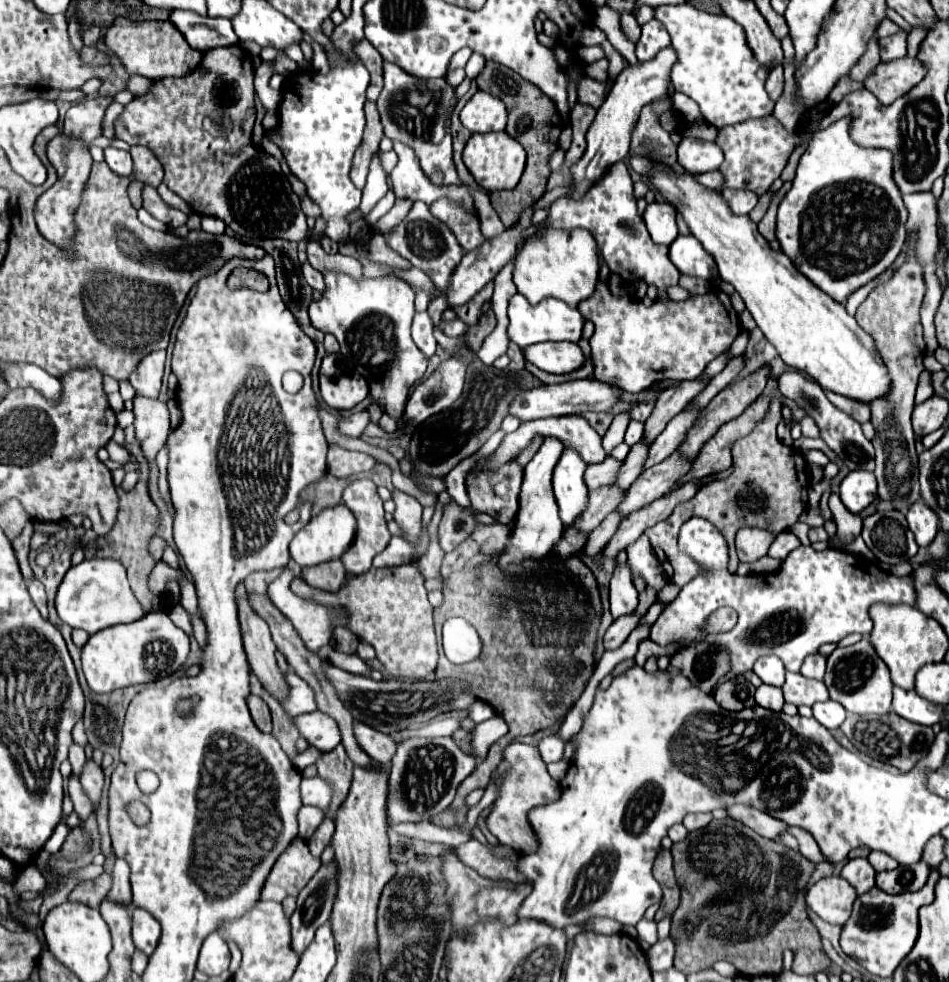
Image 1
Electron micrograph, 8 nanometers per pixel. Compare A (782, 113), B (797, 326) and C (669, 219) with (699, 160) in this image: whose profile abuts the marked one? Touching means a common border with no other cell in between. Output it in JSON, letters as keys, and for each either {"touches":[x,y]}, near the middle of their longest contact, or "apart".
{"A":"apart","B":{"touches":[689,173]},"C":"apart"}

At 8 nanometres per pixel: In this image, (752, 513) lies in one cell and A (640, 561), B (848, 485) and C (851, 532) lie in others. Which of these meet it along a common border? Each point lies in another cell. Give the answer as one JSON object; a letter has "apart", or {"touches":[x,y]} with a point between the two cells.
{"A":{"touches":[656,557]},"B":"apart","C":"apart"}

